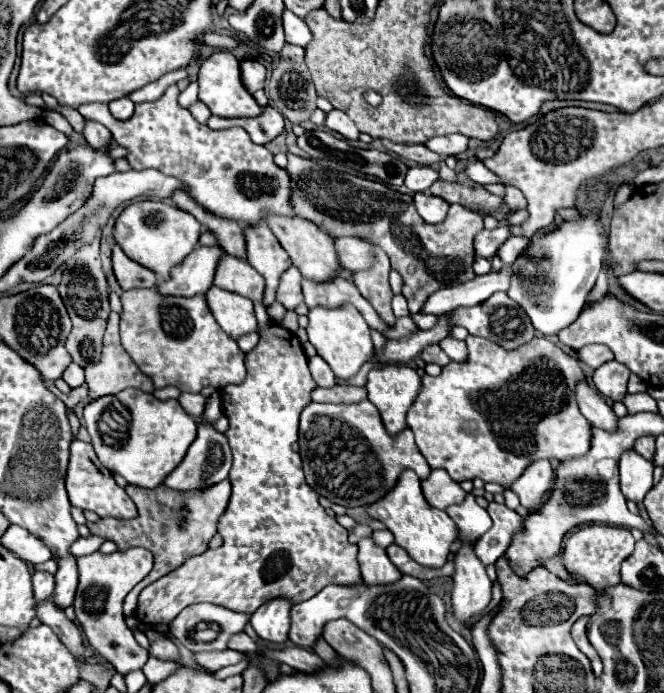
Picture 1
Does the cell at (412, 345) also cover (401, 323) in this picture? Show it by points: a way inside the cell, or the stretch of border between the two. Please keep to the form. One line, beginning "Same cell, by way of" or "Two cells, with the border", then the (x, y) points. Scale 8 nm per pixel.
Two cells, with the border (388, 339), (405, 338), (406, 336), (411, 336), (412, 334), (419, 332), (421, 329)

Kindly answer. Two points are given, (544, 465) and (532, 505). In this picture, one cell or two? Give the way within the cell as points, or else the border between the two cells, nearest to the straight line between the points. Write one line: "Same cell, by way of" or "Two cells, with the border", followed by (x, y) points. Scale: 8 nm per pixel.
Same cell, by way of (544, 480)

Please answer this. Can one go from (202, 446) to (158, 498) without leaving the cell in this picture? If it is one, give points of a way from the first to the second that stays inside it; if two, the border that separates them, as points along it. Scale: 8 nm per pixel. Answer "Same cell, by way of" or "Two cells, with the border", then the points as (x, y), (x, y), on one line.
Two cells, with the border (163, 485), (179, 491), (201, 491), (201, 489), (210, 487), (212, 484), (229, 479)

